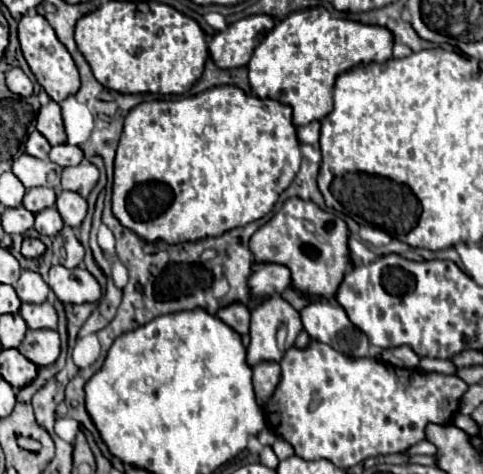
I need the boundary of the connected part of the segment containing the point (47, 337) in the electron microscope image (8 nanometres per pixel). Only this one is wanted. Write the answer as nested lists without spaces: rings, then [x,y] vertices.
[[[29,329],[23,343],[17,347],[29,361],[39,367],[53,365],[61,352],[61,340],[57,331]]]

